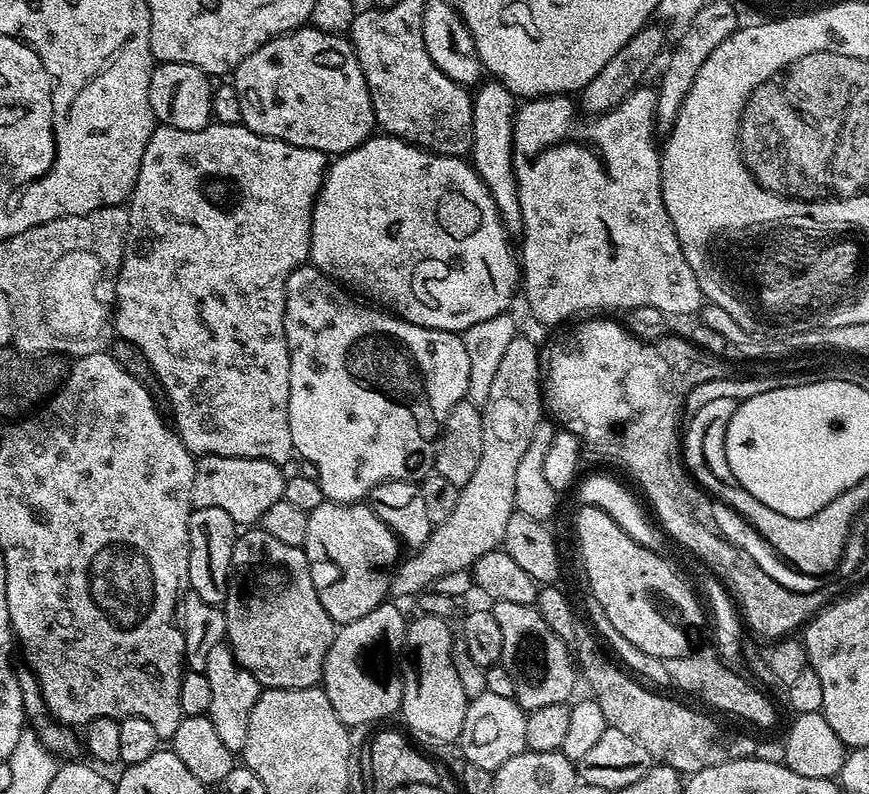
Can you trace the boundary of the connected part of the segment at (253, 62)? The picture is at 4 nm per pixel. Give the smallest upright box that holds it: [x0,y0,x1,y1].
[234,26,378,158]

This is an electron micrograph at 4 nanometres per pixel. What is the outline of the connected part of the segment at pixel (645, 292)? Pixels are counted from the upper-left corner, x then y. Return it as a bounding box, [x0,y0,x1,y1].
[512,86,706,324]

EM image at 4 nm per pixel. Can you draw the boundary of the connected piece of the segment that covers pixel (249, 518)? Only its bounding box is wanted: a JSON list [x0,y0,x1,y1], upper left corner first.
[192,456,284,526]

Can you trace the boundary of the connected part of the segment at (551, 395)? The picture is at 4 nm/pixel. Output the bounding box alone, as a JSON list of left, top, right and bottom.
[542,318,829,638]

